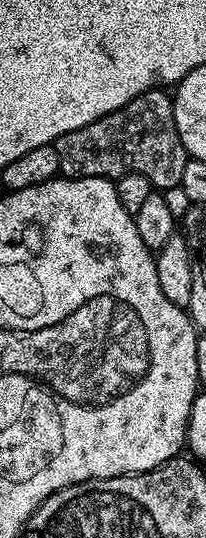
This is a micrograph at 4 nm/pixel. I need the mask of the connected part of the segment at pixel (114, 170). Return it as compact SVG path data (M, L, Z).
M152 89L141 93L121 109L57 137L53 146L57 149L59 175L64 179L101 177L114 181L122 175L141 173L155 189L179 185L189 156L177 133L175 104L165 92Z

